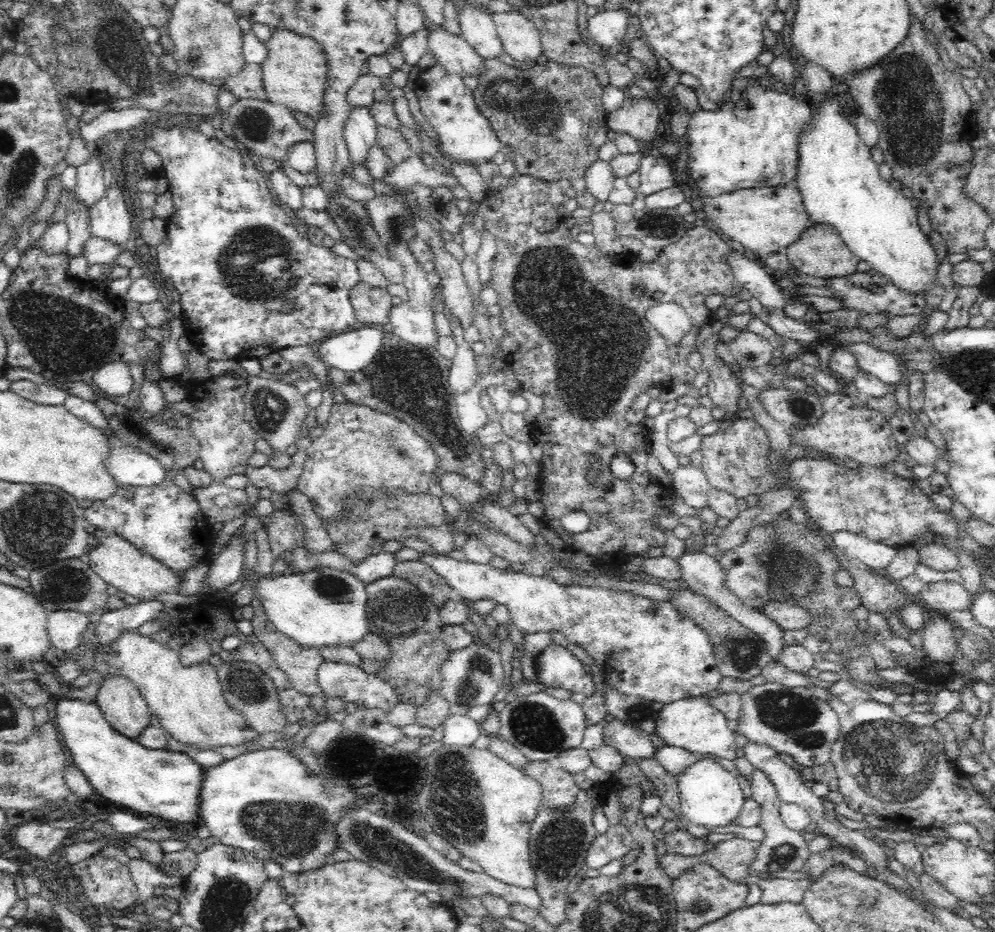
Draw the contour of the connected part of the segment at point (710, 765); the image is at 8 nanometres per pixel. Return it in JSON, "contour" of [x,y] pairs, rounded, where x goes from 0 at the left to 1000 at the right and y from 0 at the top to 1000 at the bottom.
{"contour":[[[708,812],[693,820],[687,828],[680,830],[681,857],[684,871],[693,882],[710,889],[740,884],[744,869],[749,861],[748,850],[744,845],[741,833]]]}

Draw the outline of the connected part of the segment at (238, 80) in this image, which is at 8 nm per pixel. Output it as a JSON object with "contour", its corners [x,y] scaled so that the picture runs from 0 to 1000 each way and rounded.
{"contour":[[[247,68],[243,75],[239,75],[233,82],[227,82],[227,94],[240,105],[255,105],[267,107],[265,93],[262,92],[263,75],[262,70]]]}

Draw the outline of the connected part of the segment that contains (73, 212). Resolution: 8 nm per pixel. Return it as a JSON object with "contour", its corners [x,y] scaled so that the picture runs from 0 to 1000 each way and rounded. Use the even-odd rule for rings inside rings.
{"contour":[[[72,214],[67,221],[64,238],[69,247],[67,275],[84,274],[84,262],[86,258],[92,255],[88,249],[89,231],[85,218]]]}

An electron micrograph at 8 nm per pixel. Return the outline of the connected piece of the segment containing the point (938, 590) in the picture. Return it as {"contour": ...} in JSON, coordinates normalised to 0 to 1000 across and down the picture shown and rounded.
{"contour":[[[955,623],[931,626],[923,638],[929,653],[949,659],[959,655],[973,655],[979,643],[967,624]]]}

